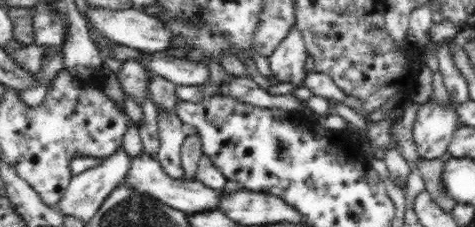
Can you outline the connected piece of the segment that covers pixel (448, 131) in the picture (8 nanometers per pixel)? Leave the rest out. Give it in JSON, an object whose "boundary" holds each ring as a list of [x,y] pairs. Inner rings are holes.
{"boundary":[[[432,99],[419,106],[412,136],[420,159],[440,158],[446,152],[455,130],[459,128],[459,116],[455,109],[455,101],[439,104]]]}

